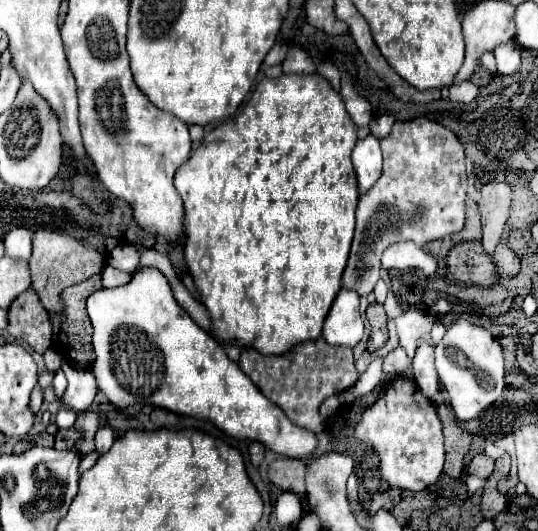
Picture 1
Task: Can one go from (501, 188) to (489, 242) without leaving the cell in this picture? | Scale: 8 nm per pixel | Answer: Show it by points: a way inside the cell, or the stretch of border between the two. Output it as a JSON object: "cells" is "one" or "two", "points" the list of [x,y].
{"cells":"one","points":[[494,215]]}

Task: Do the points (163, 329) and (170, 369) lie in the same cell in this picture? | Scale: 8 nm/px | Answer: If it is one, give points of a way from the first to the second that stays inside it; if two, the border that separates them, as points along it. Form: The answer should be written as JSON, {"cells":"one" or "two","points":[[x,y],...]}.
{"cells":"one","points":[[168,351]]}

